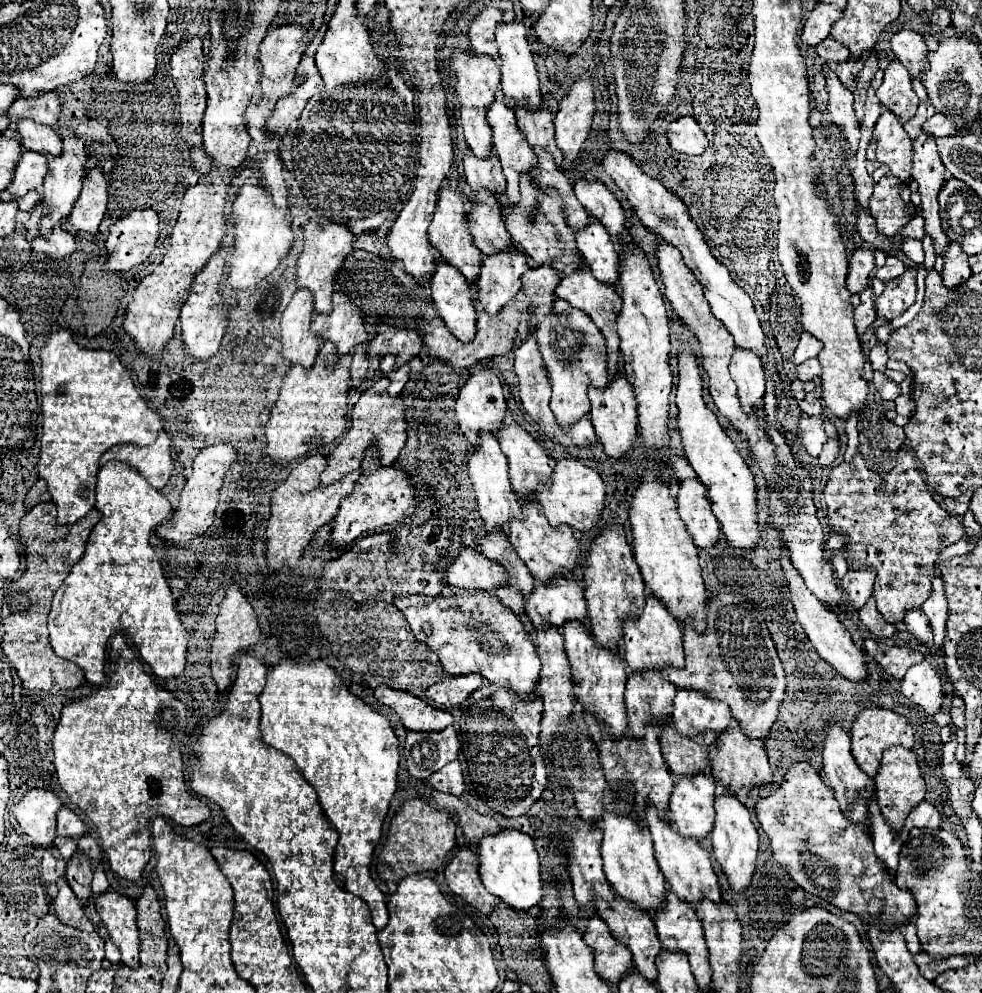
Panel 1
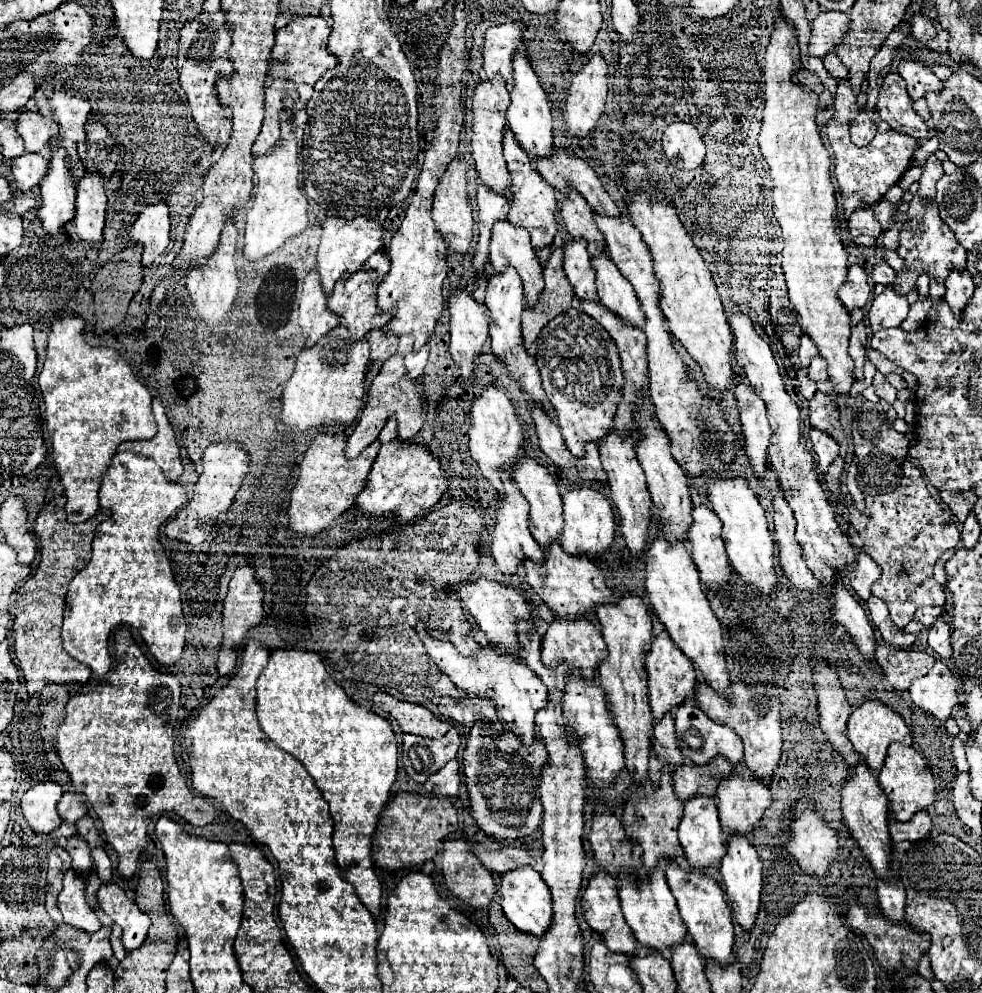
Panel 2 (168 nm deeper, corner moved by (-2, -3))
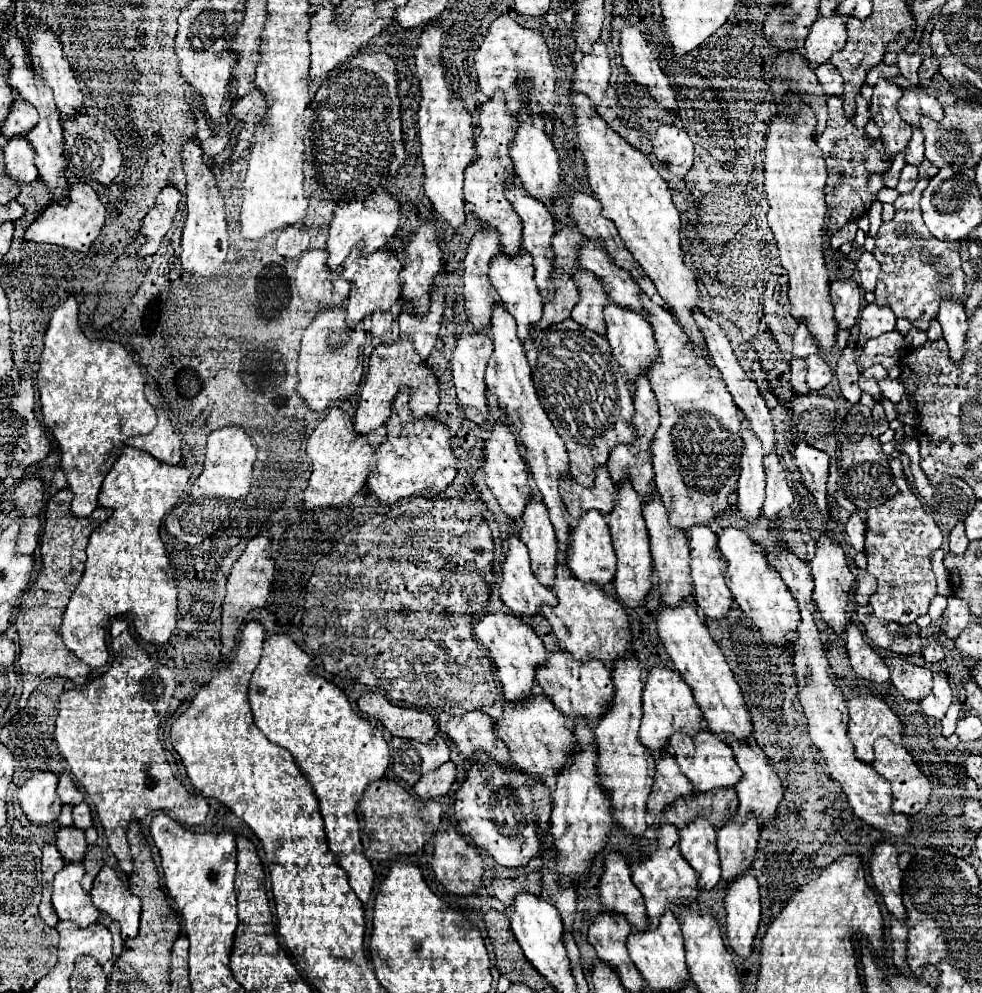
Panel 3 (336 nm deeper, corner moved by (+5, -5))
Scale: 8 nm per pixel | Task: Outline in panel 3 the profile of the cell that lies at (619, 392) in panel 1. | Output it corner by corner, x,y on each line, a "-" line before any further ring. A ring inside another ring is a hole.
620,483
618,485
618,495
616,495
616,507
610,513
610,535
614,543
614,551
618,557
618,571
614,579
616,595
618,601
622,601
626,607
640,609
644,607
644,601
652,589
652,557
650,557
650,541
648,541
648,531
644,525
642,517
642,499
638,493
632,489
630,483

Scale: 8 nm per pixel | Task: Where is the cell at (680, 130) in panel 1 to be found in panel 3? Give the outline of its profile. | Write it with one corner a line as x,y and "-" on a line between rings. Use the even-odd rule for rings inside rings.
662,125
656,131
652,145
656,159
664,163
670,173
684,177
690,171
694,159
694,145
682,129
674,125

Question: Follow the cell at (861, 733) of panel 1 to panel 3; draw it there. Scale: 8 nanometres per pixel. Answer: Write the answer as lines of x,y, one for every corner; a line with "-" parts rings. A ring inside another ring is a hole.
856,697
848,703
850,723
848,735
856,749
856,757
864,763
874,759
874,741
878,737
888,737
894,743
902,741
902,725
896,713
878,697

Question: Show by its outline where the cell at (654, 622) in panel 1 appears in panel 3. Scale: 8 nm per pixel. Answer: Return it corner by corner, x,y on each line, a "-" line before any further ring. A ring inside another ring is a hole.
654,667
648,673
648,681
642,693
642,705
644,705
644,719
640,725
638,739
652,751
652,755
666,753
666,743
674,733
684,733
688,737
694,737
700,731
700,709
696,707
696,701
692,697
692,691
686,687
682,677
666,667

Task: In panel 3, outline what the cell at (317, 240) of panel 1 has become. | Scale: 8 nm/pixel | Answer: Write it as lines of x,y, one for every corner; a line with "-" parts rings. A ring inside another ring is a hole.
374,191
362,201
344,203
336,207
330,233
328,233
328,241
326,241
326,249
330,253
328,267
336,271
342,265
342,261
348,257
350,249
356,247
358,243
362,243
362,247
366,249
364,251
366,255
380,247
386,247
386,243
394,239
398,223
400,223
400,203
388,191

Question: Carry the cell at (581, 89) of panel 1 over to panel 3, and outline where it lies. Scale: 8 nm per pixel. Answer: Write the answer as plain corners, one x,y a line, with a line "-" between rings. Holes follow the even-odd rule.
594,43
594,51
584,55
576,63
576,79
572,89
588,95
594,101
594,107
600,105
600,99
608,87
610,79
610,57
604,43

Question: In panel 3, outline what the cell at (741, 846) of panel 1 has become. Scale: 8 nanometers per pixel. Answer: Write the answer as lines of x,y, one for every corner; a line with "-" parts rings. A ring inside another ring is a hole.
742,875
736,881
728,883
724,907
726,907
728,945
732,947
732,951
736,955
746,959
754,949
754,937
756,937
756,931
758,931
758,925
760,925
760,891
758,891
756,877
754,875

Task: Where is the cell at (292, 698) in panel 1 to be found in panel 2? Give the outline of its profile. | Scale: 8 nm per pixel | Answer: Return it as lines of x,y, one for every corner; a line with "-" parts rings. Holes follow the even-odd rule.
301,649
271,653
269,665
257,679
257,717
265,735
301,761
315,779
335,821
333,847
339,873
355,887
357,897
373,917
379,917
381,885
373,873
371,837
397,777
399,753
389,721
351,701
331,679
319,653

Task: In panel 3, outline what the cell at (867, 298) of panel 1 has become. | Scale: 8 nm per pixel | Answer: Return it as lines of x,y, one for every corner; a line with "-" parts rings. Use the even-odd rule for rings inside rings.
846,347
842,357
836,363
836,379
840,383
840,393
846,401
850,403
858,403
862,391
858,387
858,377
860,377
860,369
854,363
854,349

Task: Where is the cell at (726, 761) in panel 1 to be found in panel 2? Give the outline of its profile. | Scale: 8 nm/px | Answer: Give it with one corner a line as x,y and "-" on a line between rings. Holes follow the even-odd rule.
743,761
739,765
733,765
733,773
719,783
717,799
719,799
717,807
719,807
721,829
723,829
725,837
729,837
733,833
751,835
751,831
755,829
759,819
763,817
763,811
771,805
769,785
765,781
755,781
755,777
751,777
751,771
747,769
747,765

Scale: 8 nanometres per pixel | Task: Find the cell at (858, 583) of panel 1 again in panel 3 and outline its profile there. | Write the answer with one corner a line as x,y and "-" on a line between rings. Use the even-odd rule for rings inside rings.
860,573
858,583
856,583
856,603
858,605
868,605
870,595
876,591
876,579
870,573

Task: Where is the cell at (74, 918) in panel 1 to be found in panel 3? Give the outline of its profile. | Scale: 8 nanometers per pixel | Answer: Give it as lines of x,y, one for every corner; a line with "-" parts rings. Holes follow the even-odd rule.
66,863
62,871
54,877
52,905
60,919
70,919
80,927
88,927
96,923
100,911
94,907
90,893
86,893
80,885
84,877
84,863

